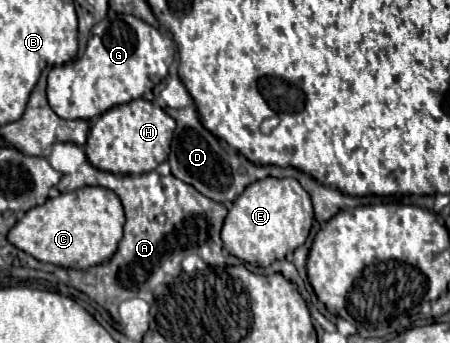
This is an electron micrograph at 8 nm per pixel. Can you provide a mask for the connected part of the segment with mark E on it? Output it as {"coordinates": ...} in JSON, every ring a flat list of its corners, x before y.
{"coordinates":[[264,178,252,182,232,204,224,226,222,244,236,258,254,264,270,266,274,260,284,258,302,246,310,234,314,222,314,210,308,192,296,178]]}

